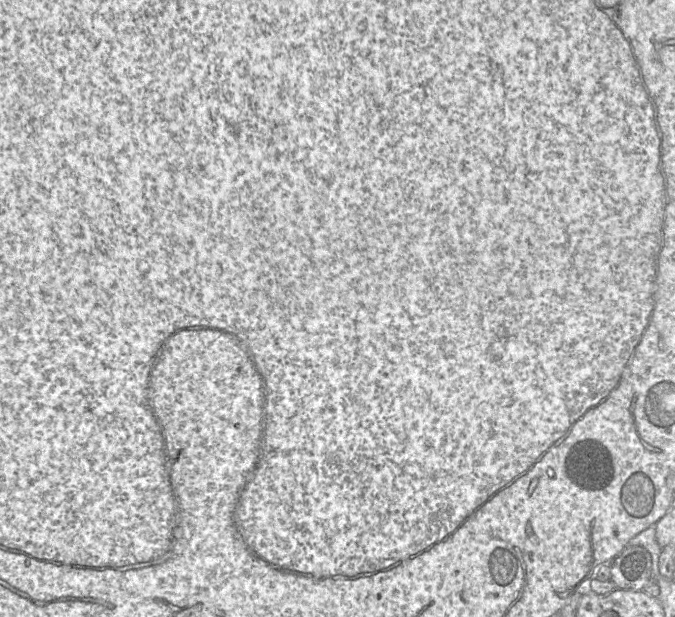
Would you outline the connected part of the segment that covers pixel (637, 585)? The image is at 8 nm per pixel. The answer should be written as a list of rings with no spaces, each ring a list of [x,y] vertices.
[[[627,545],[624,550],[611,562],[611,577],[615,588],[641,591],[651,579],[652,557],[642,546]]]

